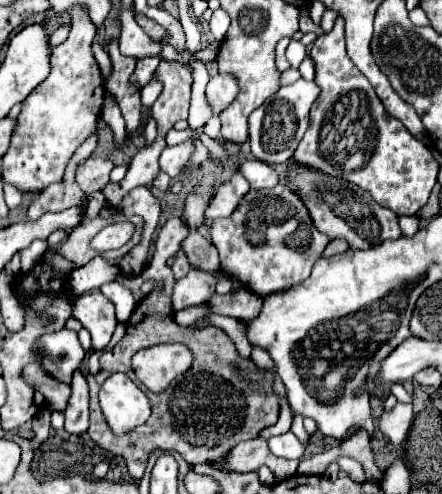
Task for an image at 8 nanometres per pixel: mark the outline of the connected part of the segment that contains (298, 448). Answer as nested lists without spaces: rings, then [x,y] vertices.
[[[286,432],[286,434],[280,434],[280,436],[272,436],[268,440],[268,446],[270,446],[272,454],[276,454],[276,456],[284,456],[284,458],[300,456],[302,458],[306,454],[308,442],[298,440],[298,436],[294,432]]]

